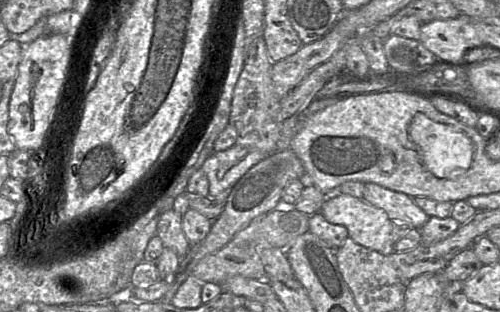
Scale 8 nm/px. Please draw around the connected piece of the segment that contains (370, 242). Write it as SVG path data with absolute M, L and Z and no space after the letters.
M339 192L327 194L320 212L329 223L346 227L349 237L359 245L379 252L393 251L391 246L393 221L384 210L371 205L363 198L360 199Z

